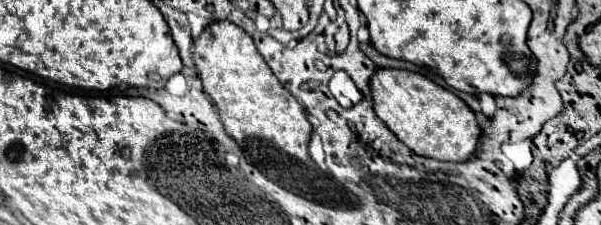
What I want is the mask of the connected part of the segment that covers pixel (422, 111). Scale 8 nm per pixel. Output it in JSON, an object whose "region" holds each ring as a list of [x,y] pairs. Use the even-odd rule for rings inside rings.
{"region":[[[378,70],[370,80],[376,116],[406,144],[412,152],[446,162],[466,162],[480,138],[480,126],[474,112],[450,90],[434,84],[430,78],[408,70]]]}

